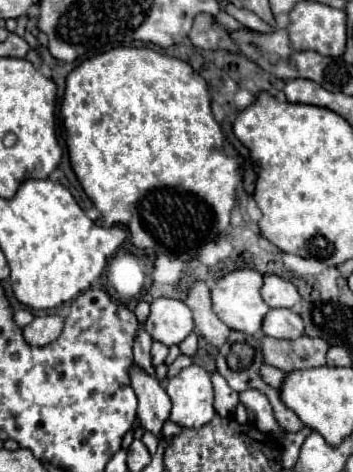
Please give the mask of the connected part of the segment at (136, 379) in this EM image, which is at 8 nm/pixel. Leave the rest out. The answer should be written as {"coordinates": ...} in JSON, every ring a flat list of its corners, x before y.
{"coordinates":[[137,364,131,366,129,378,139,400,137,418,141,420,141,426,161,438,161,426,169,418,171,410,171,400,167,392,163,390,163,386,155,376,147,374]]}

